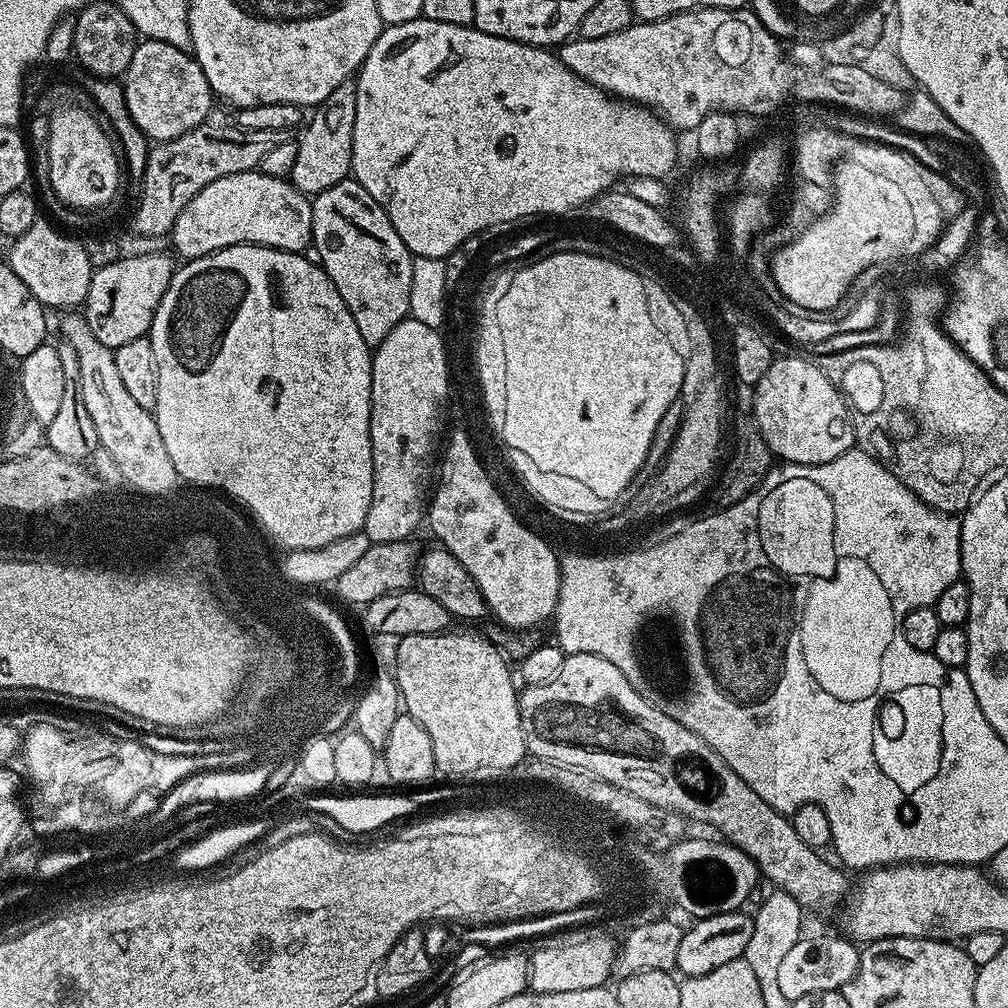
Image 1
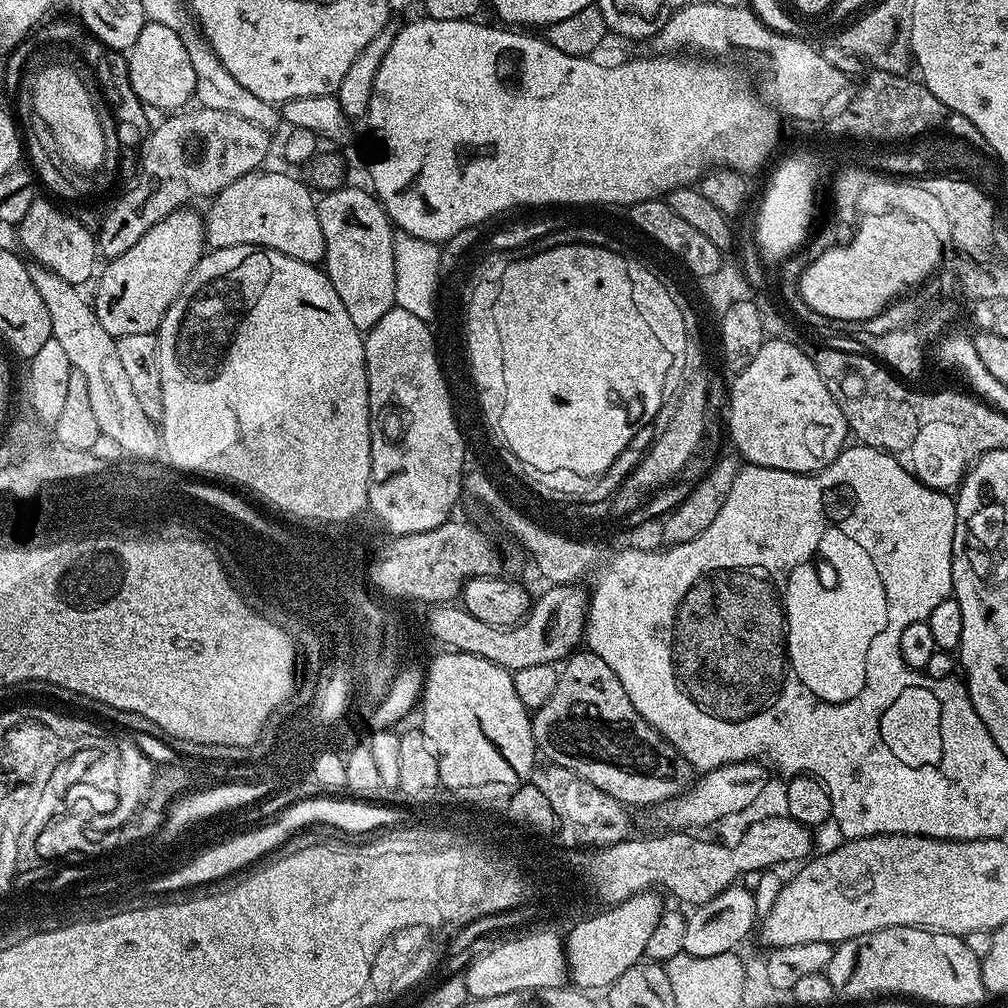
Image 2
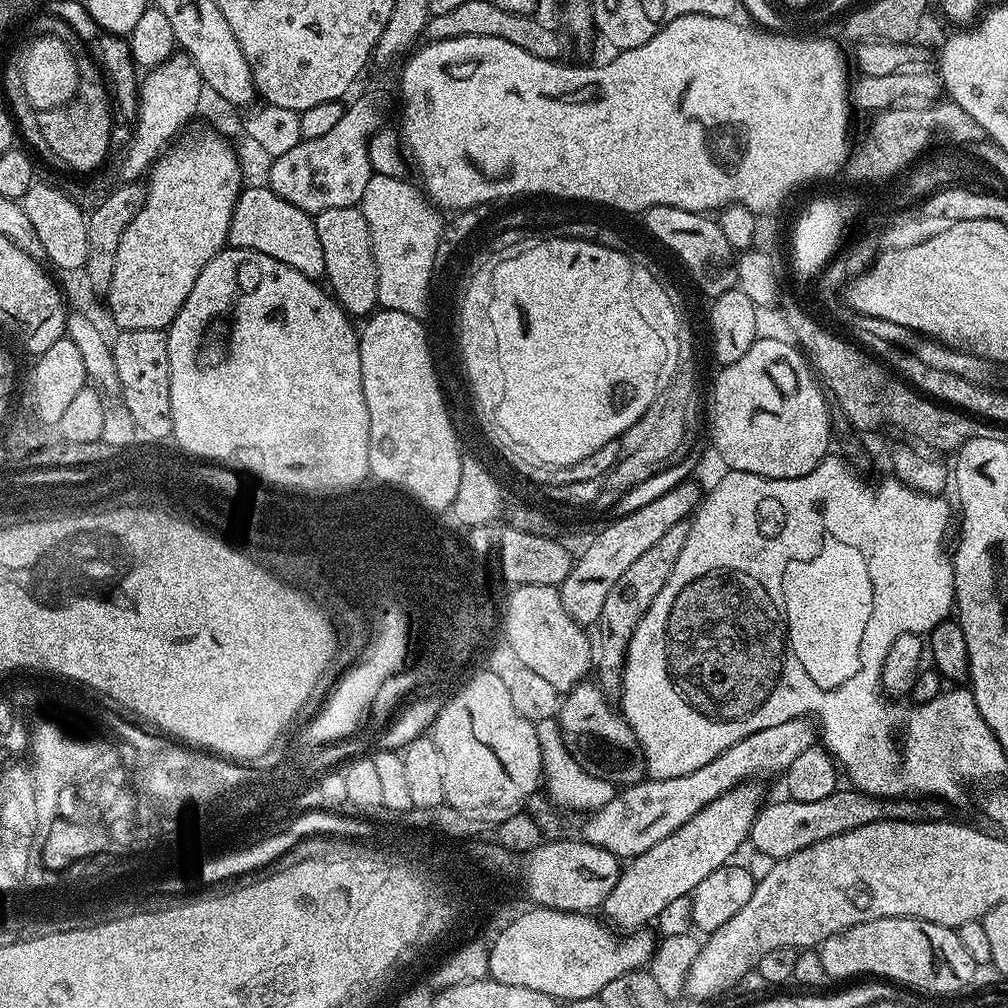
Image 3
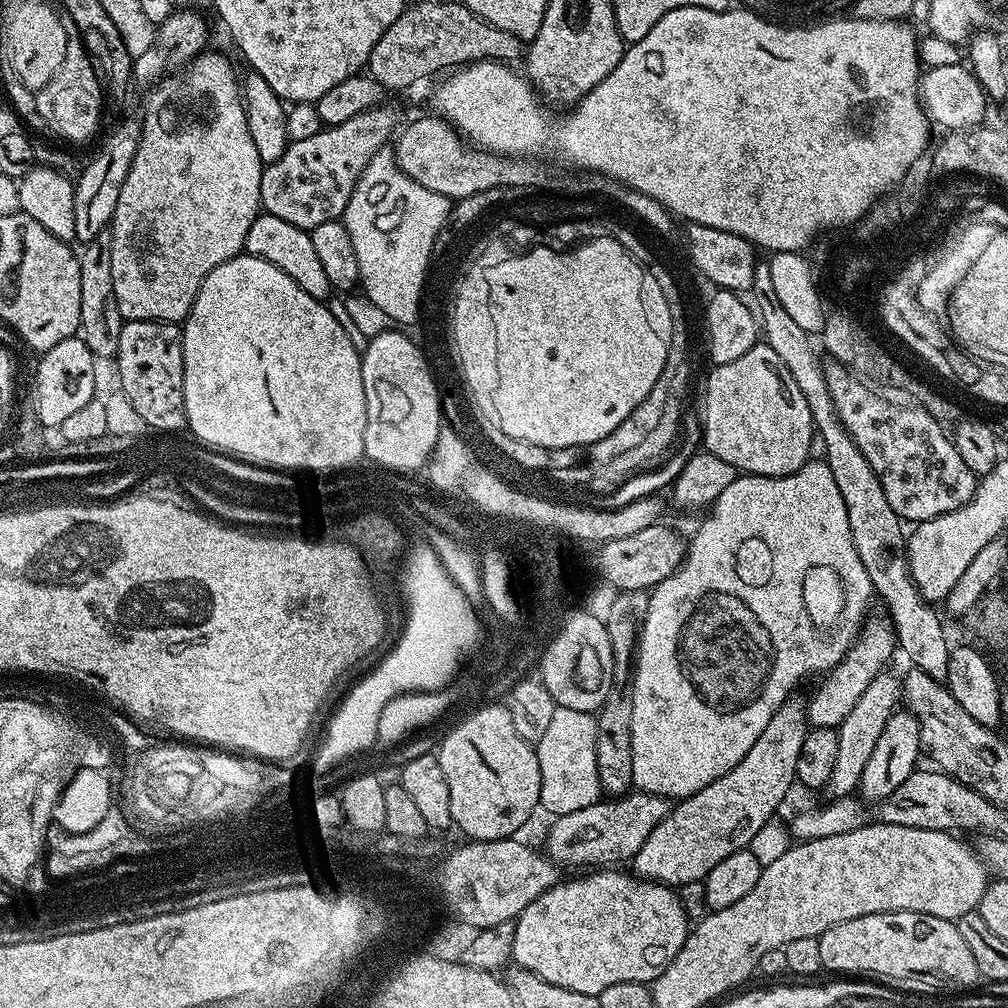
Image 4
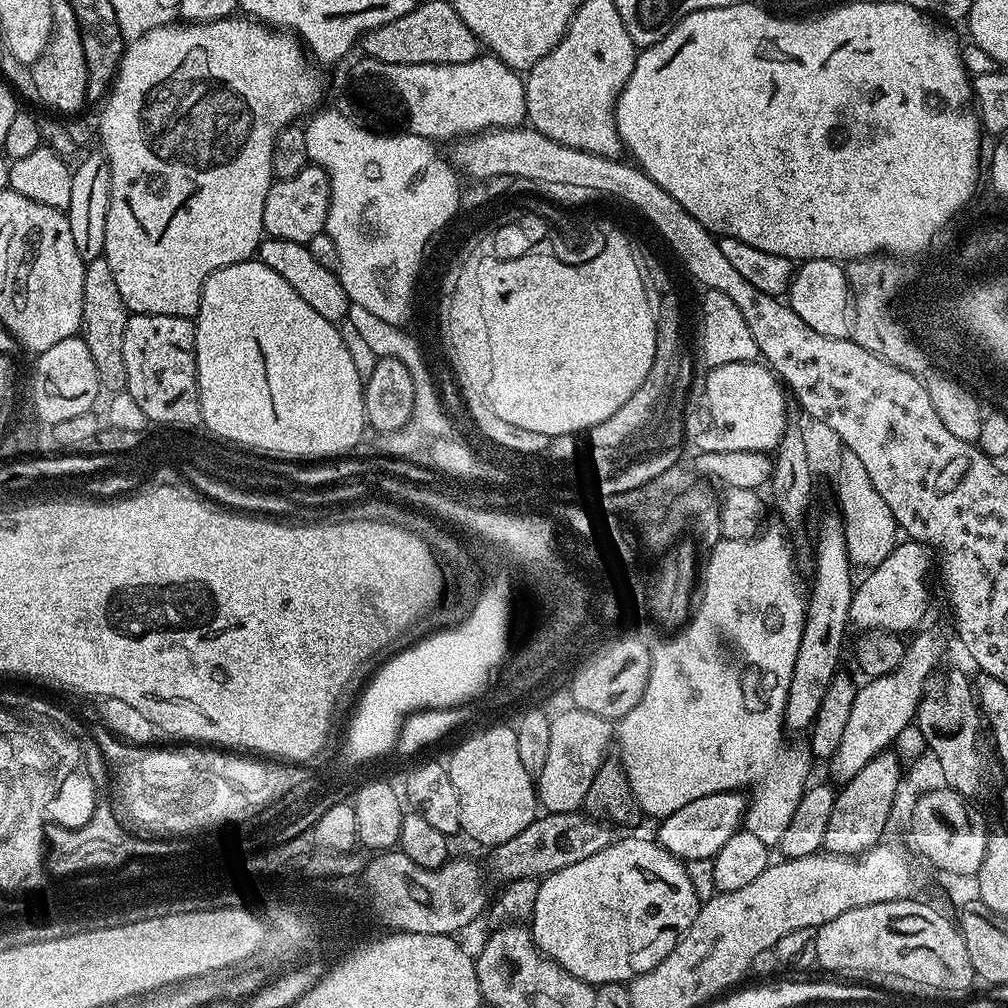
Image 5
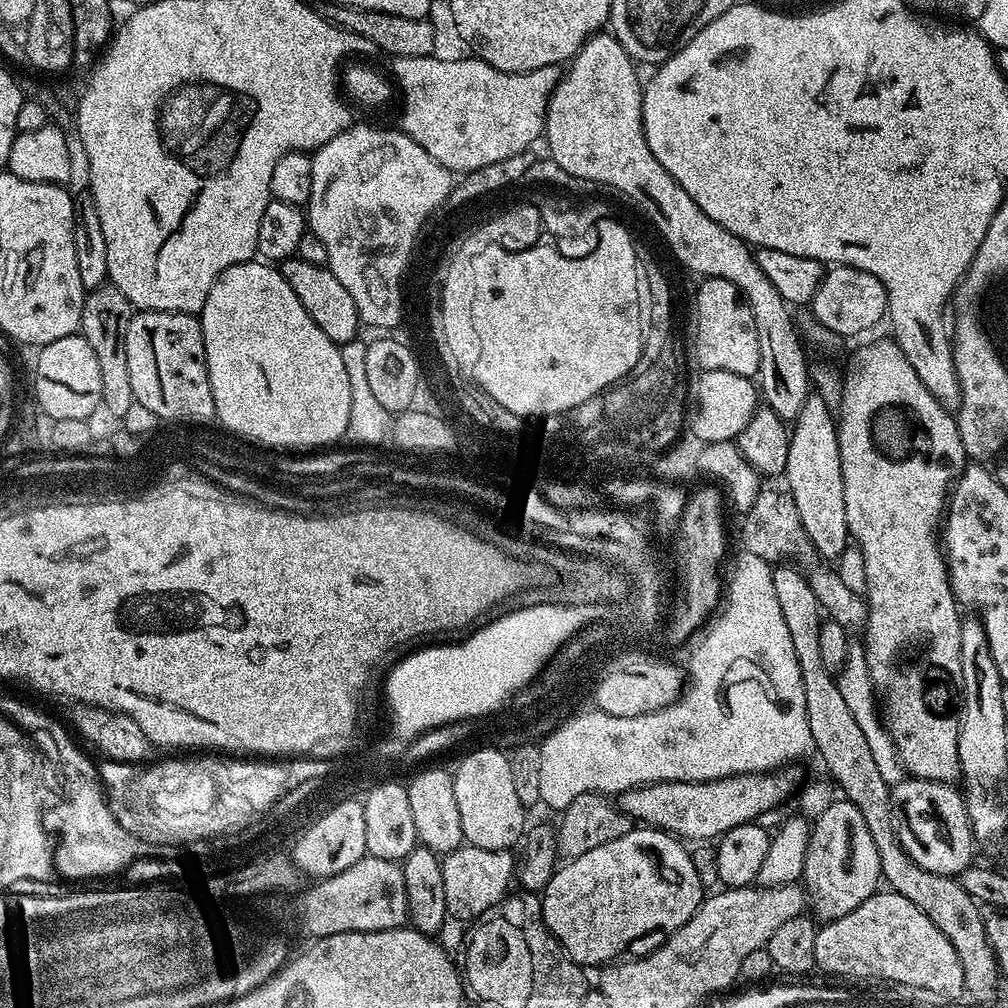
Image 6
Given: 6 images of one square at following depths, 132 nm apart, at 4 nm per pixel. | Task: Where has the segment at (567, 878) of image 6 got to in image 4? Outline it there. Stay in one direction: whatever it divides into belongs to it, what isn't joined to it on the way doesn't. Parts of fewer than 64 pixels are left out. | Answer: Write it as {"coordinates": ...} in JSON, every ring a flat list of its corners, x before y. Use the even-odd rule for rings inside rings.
{"coordinates":[[592,870,581,880,558,882,534,898,514,921,515,967,530,970,554,986,591,996,599,996,606,986,618,986,618,982,651,985,657,980,686,942,690,931,688,915,679,895,669,885,655,884,653,880,620,871,624,870]]}

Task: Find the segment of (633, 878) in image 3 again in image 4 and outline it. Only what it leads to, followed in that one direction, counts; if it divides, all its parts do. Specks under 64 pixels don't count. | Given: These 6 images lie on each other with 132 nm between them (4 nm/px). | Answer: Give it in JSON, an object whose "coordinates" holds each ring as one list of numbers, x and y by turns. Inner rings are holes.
{"coordinates":[[793,694,774,710,774,718,766,722,766,730,758,734,758,742,746,750,746,758,722,778,714,778,710,786,702,786,698,794,673,803,666,818,654,826,650,838,642,842,642,850,633,856,630,868,635,875,655,884,679,886,704,880,722,862,738,850,751,845,754,834,773,819,780,803,797,783,798,754,808,736,808,701]]}

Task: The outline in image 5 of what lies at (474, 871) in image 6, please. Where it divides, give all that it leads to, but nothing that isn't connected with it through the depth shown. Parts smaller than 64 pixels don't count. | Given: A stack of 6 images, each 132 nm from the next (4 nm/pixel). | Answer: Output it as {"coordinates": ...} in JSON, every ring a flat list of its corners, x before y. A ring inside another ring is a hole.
{"coordinates":[[580,810,540,814,530,826,526,826,526,830,522,830,522,834,491,849,492,868,500,882,543,878,552,872,566,870,566,866,574,866,574,862,591,858,598,854,598,850,606,850,614,839,612,832,613,829,603,820,593,820]]}

